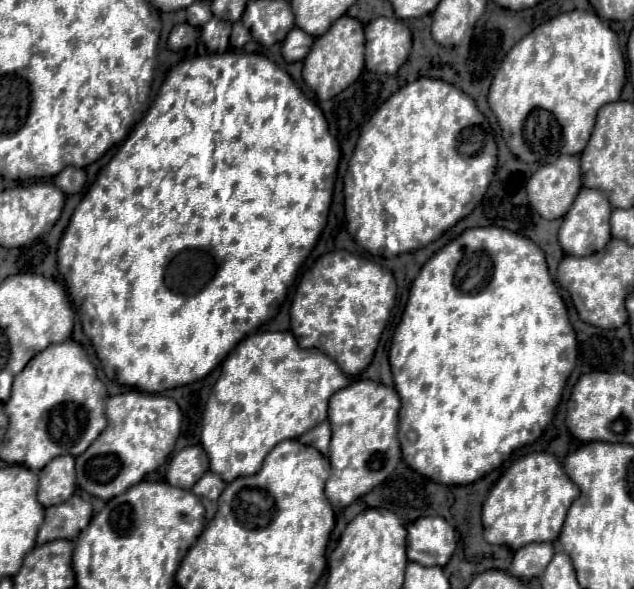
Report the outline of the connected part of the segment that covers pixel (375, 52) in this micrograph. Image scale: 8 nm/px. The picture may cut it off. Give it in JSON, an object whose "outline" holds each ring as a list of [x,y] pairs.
{"outline":[[[378,17],[366,25],[366,69],[394,75],[412,49],[410,29],[390,17]]]}

